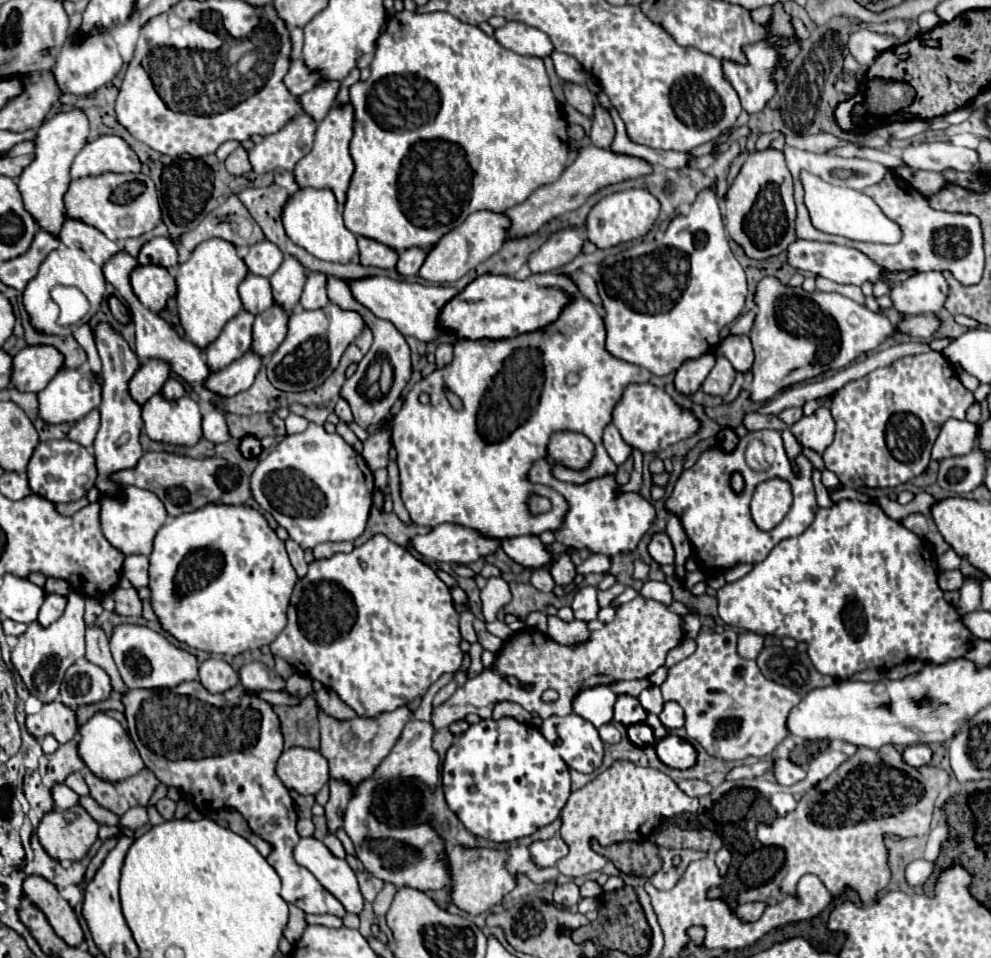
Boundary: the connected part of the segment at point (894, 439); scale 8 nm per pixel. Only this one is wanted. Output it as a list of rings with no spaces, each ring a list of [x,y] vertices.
[[[929,351],[923,355],[909,355],[897,359],[889,367],[875,369],[869,377],[851,381],[841,387],[841,393],[835,393],[831,399],[831,415],[837,423],[835,441],[825,449],[823,461],[829,471],[833,471],[843,487],[897,487],[907,483],[909,479],[921,475],[929,465],[931,447],[939,435],[941,425],[951,417],[965,419],[969,405],[973,405],[975,397],[971,391],[963,387],[953,365],[941,357],[937,351]]]

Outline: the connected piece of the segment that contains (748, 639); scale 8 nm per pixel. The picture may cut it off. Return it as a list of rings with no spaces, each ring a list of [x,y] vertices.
[[[741,633],[737,641],[737,653],[745,659],[755,659],[763,649],[763,637],[755,633]]]

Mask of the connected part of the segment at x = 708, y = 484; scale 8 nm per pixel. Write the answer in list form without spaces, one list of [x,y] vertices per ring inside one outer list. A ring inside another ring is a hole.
[[[765,429],[761,433],[747,433],[745,437],[741,437],[739,445],[731,453],[717,449],[717,447],[703,451],[701,457],[697,459],[697,463],[679,475],[671,497],[665,499],[665,509],[679,517],[681,527],[683,527],[685,535],[689,537],[689,543],[695,549],[697,565],[705,575],[713,577],[715,573],[723,573],[739,563],[753,563],[755,565],[755,563],[763,561],[779,541],[801,535],[813,523],[813,517],[819,509],[817,501],[815,501],[813,483],[811,483],[813,465],[809,463],[809,459],[805,455],[799,455],[795,465],[797,465],[797,473],[793,471],[791,461],[785,455],[781,433],[773,431],[773,429]],[[753,439],[769,441],[769,445],[775,449],[775,459],[767,471],[753,471],[745,463],[745,449],[747,449],[749,441],[753,441]],[[735,471],[739,471],[743,475],[743,481],[745,481],[745,487],[741,493],[735,493],[731,489],[731,475]],[[773,477],[787,479],[793,487],[795,499],[793,499],[791,511],[785,515],[785,519],[779,525],[773,527],[773,531],[761,531],[751,519],[749,501],[751,501],[753,489],[759,483],[773,479]]]

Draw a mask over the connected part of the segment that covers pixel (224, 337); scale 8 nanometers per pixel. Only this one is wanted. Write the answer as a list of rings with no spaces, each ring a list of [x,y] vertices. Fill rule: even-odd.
[[[241,311],[233,317],[221,331],[221,335],[205,349],[209,371],[225,369],[235,359],[243,357],[251,349],[251,325],[255,317],[247,311]]]

